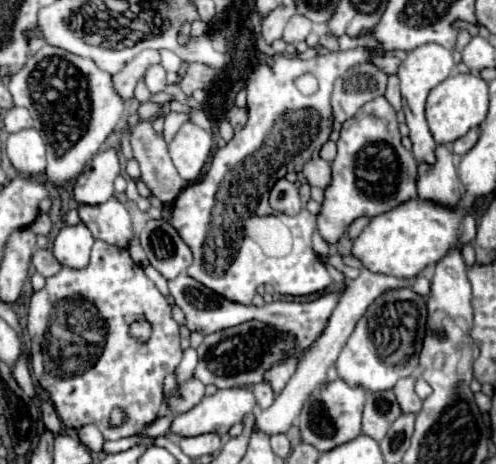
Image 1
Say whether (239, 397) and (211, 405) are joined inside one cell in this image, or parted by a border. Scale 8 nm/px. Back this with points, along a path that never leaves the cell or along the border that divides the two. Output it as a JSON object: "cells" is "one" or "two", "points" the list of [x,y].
{"cells":"one","points":[[226,401]]}

